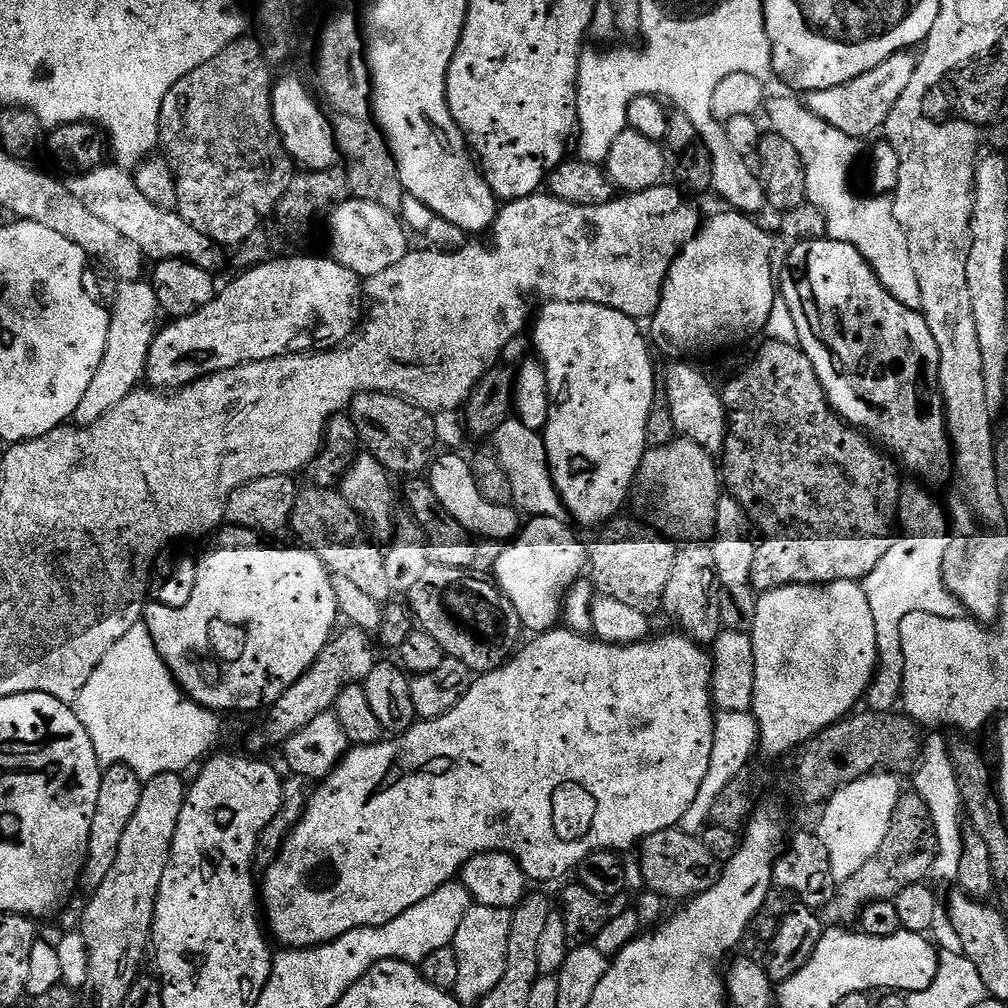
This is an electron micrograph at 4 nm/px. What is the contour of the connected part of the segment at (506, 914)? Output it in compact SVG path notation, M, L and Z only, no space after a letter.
M481 904L469 908L466 918L462 918L462 926L458 926L458 934L450 945L458 958L458 982L454 995L461 1005L475 1006L502 980L502 974L506 972L506 954L510 946L511 921L512 913L509 909Z

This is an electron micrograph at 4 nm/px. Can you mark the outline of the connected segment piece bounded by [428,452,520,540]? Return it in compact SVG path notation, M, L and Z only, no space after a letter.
M456 452L437 455L428 470L428 481L444 512L450 514L471 535L494 540L506 540L518 530L519 513L511 506L487 502L474 482L471 463Z

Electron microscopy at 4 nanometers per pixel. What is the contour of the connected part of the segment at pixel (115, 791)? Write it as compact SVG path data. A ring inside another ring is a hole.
M109 764L103 769L98 790L98 810L94 810L94 822L90 822L90 842L84 857L82 885L85 893L91 894L98 886L102 886L106 874L110 874L110 866L114 866L114 858L118 855L118 846L122 842L122 834L134 818L134 810L138 810L138 802L142 802L144 781L138 778L130 766Z

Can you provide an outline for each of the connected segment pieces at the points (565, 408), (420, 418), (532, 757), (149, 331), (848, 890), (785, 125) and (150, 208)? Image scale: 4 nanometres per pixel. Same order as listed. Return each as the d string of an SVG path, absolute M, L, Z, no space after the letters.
M554 301L545 303L543 307L545 308L541 310L540 317L538 317L536 320L536 344L534 340L534 348L537 348L537 350L540 351L538 356L543 363L544 369L546 370L546 378L548 379L548 391L552 397L552 409L548 415L548 426L547 428L543 429L542 432L544 437L544 448L548 451L548 466L552 473L552 483L555 484L556 491L560 494L560 500L562 503L564 503L565 508L568 509L568 515L573 521L576 519L580 524L600 524L603 522L603 520L610 519L611 516L614 515L615 512L623 506L624 499L626 499L628 496L628 487L630 487L631 484L633 487L634 481L637 479L638 473L640 471L640 463L642 462L644 453L649 449L648 443L646 442L646 418L650 418L650 410L657 403L656 392L658 396L658 372L655 372L655 370L652 369L652 360L650 357L648 357L648 348L650 352L649 341L646 339L645 333L643 336L643 334L640 333L638 329L636 329L638 324L635 319L627 317L626 314L619 313L618 310L607 308L604 305L583 304L582 302Z
M360 392L352 399L348 415L354 422L360 444L388 473L418 476L433 461L434 448L438 446L433 413L388 392Z
M553 630L537 635L532 638L528 645L525 643L513 655L512 659L501 668L495 668L492 672L477 675L472 681L470 690L466 690L466 694L458 702L458 706L454 706L447 714L438 717L437 720L420 720L412 725L410 731L401 732L395 738L385 738L378 744L356 746L346 751L332 772L315 785L314 791L309 795L308 805L302 814L302 818L292 827L292 833L284 840L284 844L280 847L280 852L276 856L276 861L263 873L264 880L262 876L262 912L266 917L267 931L277 945L280 943L280 946L288 950L293 948L317 948L319 944L330 944L333 940L342 938L342 934L350 934L359 928L377 928L386 922L394 922L394 918L398 918L406 910L410 910L410 906L418 906L418 902L430 898L430 894L434 894L434 890L438 890L444 884L453 883L459 877L460 871L466 866L466 862L470 862L470 858L474 858L483 852L504 852L507 856L515 856L522 866L522 870L527 874L529 881L560 880L571 868L572 871L579 869L580 863L591 852L611 850L620 854L623 853L623 848L635 849L640 841L645 840L650 834L658 834L662 830L679 825L682 814L686 814L686 810L690 810L690 802L694 802L694 798L698 798L698 790L706 779L706 774L712 770L716 721L712 703L712 666L709 653L701 645L694 643L683 634L660 636L657 640L649 638L638 644L602 644L588 634L581 634L571 630L560 631Z
M143 279L124 282L119 287L120 289L116 292L116 301L110 304L108 337L106 350L102 354L102 362L98 370L94 370L94 379L90 382L86 395L82 397L82 402L78 402L74 420L80 426L93 424L98 418L102 418L102 414L114 410L114 406L118 406L122 398L136 391L146 376L150 346L158 331L156 295L151 283Z
M905 791L894 810L890 830L886 838L882 838L882 846L878 846L874 858L870 858L866 866L861 866L855 874L850 874L850 878L837 883L834 898L830 898L822 910L823 919L832 926L855 925L868 904L879 900L893 901L908 886L925 883L929 879L935 857L936 831L930 810L915 791Z
M791 95L776 96L767 101L766 113L771 131L777 132L802 158L806 174L807 203L818 206L826 218L828 236L838 242L854 246L866 258L882 286L902 306L919 309L920 287L918 274L914 274L914 262L910 262L910 250L906 238L894 218L891 199L876 194L871 198L855 196L848 185L848 175L852 172L852 163L860 152L861 141L847 136L841 130L830 126L818 118L803 103L800 104Z
M105 162L88 172L75 173L67 181L67 186L70 194L74 194L74 198L78 198L82 206L86 206L86 210L91 210L97 218L118 229L129 242L138 246L138 250L142 250L142 254L149 261L188 260L209 270L216 270L219 266L217 245L210 238L206 238L206 234L194 230L194 226L182 219L179 212L151 205L149 199L135 186L131 171Z

